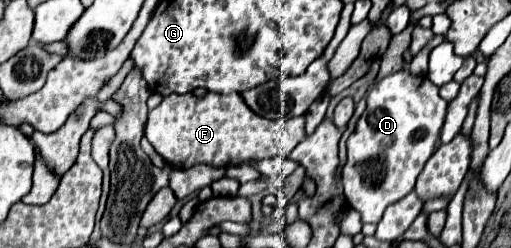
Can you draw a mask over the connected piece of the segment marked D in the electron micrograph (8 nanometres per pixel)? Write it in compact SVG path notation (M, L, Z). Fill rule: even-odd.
M407 69L385 77L367 95L367 109L347 139L347 163L343 167L347 203L361 213L363 223L379 223L389 205L413 191L423 165L439 143L445 109L447 101L439 95L439 87L425 75L413 77Z

